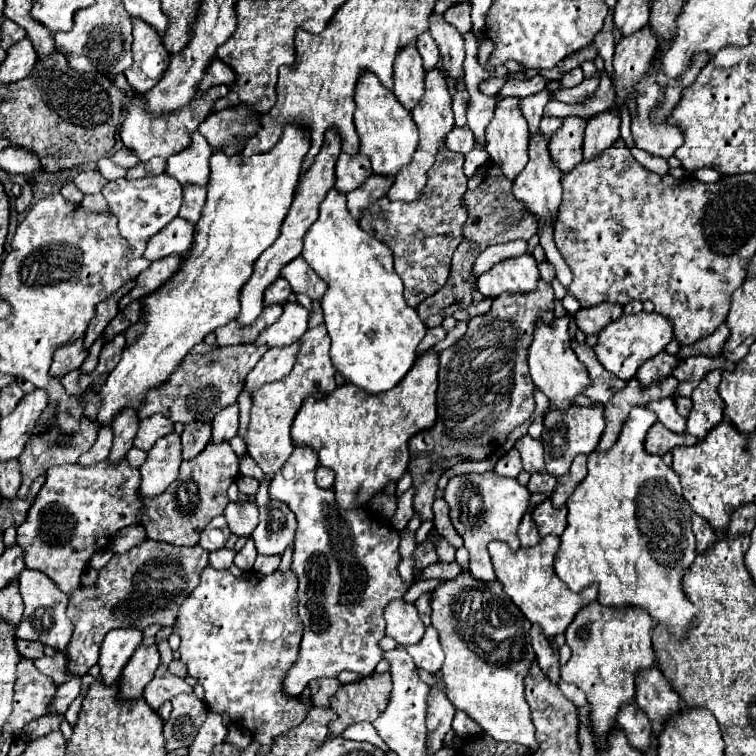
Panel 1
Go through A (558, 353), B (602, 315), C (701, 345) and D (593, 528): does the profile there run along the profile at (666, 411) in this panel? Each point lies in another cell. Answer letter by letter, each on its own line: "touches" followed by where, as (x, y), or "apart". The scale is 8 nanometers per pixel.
A: apart
B: apart
C: apart
D: touches (652, 413)

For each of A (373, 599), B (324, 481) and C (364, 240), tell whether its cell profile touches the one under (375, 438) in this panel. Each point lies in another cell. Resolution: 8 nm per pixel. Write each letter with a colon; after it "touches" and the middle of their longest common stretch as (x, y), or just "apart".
A: touches (348, 508)
B: touches (332, 471)
C: touches (390, 388)

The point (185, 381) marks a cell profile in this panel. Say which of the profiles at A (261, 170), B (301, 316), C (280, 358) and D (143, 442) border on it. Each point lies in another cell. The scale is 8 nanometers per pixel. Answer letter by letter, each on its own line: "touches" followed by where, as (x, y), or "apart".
A: touches (162, 382)
B: touches (259, 346)
C: touches (252, 369)
D: touches (158, 413)

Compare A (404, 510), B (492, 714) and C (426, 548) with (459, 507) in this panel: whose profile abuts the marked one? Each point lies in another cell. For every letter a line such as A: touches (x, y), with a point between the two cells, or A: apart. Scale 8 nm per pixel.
A: apart
B: touches (480, 579)
C: apart

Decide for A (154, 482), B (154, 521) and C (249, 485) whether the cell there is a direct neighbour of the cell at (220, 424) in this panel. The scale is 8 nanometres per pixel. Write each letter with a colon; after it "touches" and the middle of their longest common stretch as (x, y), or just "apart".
A: apart
B: touches (219, 443)
C: apart

